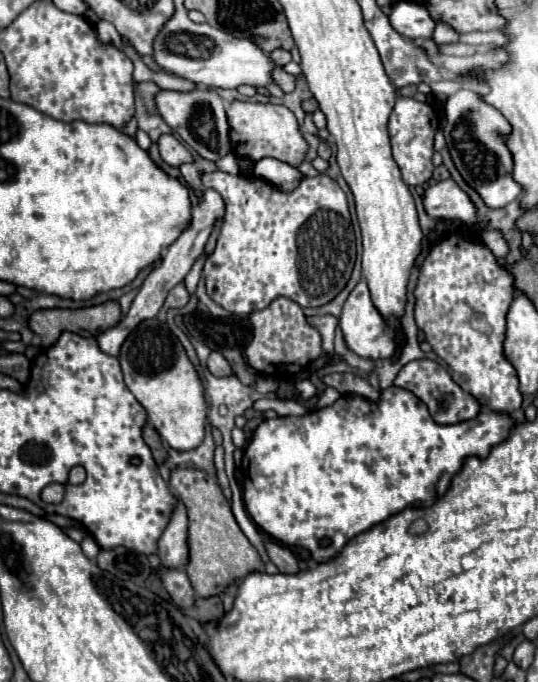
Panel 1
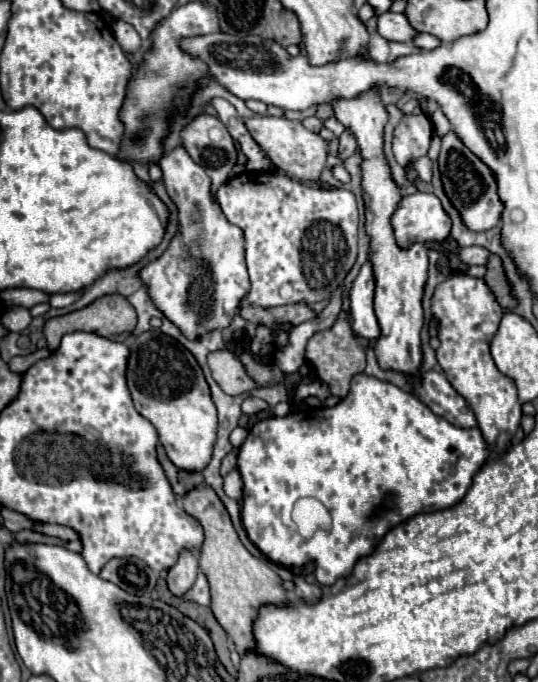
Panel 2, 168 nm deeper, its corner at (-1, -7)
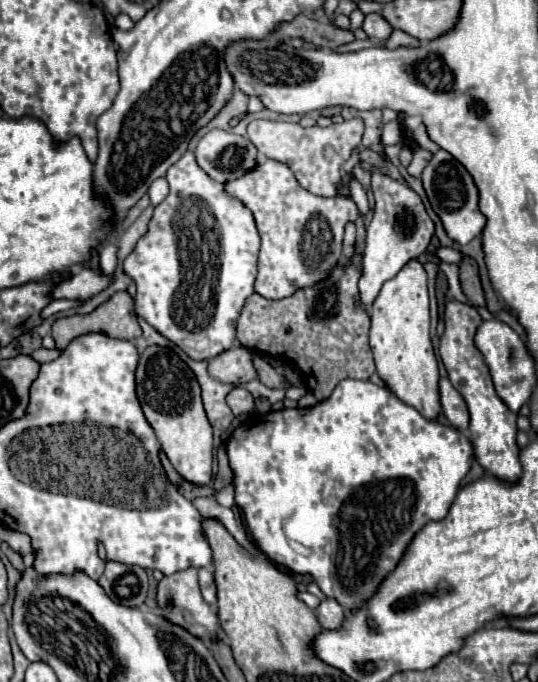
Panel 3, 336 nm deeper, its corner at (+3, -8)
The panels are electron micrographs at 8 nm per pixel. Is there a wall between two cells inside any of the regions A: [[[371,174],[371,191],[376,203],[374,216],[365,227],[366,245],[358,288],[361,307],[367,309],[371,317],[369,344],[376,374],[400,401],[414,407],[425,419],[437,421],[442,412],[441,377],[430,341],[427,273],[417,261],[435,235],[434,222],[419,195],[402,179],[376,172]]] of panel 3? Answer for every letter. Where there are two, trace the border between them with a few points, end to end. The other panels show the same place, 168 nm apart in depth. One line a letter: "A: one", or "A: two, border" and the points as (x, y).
A: two, border (416, 259), (410, 260), (380, 287), (368, 308)

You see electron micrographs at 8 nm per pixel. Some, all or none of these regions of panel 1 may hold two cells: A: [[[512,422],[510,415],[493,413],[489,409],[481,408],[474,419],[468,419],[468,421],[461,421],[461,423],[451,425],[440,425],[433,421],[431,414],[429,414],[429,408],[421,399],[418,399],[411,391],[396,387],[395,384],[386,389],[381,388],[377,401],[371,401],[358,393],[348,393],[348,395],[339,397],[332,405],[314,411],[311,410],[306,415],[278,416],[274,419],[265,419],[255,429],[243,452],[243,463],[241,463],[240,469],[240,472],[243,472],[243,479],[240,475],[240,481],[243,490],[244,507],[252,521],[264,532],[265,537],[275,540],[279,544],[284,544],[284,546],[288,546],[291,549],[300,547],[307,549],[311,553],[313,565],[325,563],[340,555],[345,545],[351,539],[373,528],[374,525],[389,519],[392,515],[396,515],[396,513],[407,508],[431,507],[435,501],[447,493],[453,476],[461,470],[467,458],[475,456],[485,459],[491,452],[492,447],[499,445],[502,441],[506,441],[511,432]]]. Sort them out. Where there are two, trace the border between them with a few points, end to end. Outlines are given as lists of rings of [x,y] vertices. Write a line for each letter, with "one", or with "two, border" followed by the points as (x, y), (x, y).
A: one

